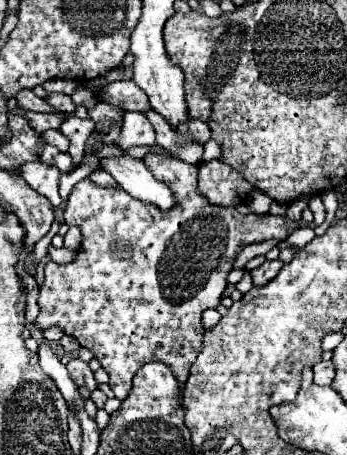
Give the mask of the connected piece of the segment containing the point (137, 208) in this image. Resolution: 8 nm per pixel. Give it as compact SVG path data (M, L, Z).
M148 152L144 164L152 174L170 184L178 204L162 212L154 204L140 202L122 190L102 188L90 178L80 180L68 198L64 210L64 220L68 226L78 226L82 230L82 246L76 258L66 266L54 266L52 260L44 266L44 284L40 286L40 314L36 326L46 330L48 326L60 326L64 334L74 336L80 346L88 348L94 358L110 376L110 388L118 400L128 396L132 388L132 376L148 360L164 362L172 368L178 382L184 384L188 378L190 364L196 360L202 348L202 312L206 308L216 308L220 304L222 292L226 288L226 276L232 270L232 260L242 250L244 244L262 240L286 240L288 226L282 216L256 216L238 214L236 208L220 208L208 204L208 200L196 194L198 168L172 158L162 152Z

